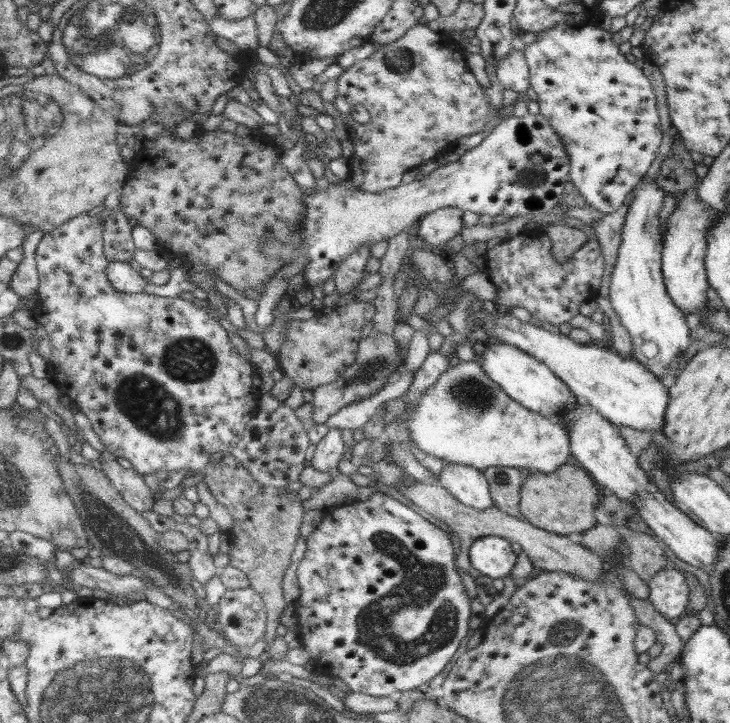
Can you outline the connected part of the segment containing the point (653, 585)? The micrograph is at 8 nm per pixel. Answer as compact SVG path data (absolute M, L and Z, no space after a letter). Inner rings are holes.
M664 568L648 582L649 602L666 618L673 621L687 611L689 586L684 574L674 568Z

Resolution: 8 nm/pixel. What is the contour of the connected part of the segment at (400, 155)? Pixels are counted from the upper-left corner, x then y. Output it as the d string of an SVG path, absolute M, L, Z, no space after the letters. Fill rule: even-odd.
M419 22L410 28L404 36L400 39L391 42L390 44L381 45L378 51L374 51L368 58L364 60L359 60L343 71L342 74L337 78L337 88L336 88L336 99L334 100L334 106L337 108L338 112L341 114L343 122L349 123L349 128L347 129L349 134L349 140L354 144L354 153L349 157L349 180L354 184L355 188L371 193L379 193L389 188L394 188L396 185L402 183L403 174L412 169L417 168L426 161L439 158L443 152L453 150L456 145L458 138L462 136L471 136L475 133L480 133L487 122L494 120L497 110L496 107L490 107L490 103L486 101L486 95L484 94L484 89L476 78L474 74L471 73L470 69L466 66L465 52L463 48L457 44L452 38L450 38L447 33L434 33L427 28L426 25L422 25ZM354 105L362 105L370 113L371 119L366 124L360 124L358 122L352 123L352 118L350 111L353 109Z

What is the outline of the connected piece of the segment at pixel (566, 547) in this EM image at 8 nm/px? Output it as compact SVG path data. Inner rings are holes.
M399 482L395 488L401 490L410 502L416 504L426 513L436 518L442 524L446 524L453 533L457 534L464 546L468 548L477 538L482 536L504 537L508 542L514 541L521 545L521 548L531 560L534 568L552 571L564 571L572 573L573 576L583 578L591 583L601 583L605 573L605 564L601 556L593 553L586 545L574 542L567 535L559 535L536 528L525 519L520 520L500 512L498 508L486 508L476 510L470 506L464 506L459 500L447 492L438 482Z

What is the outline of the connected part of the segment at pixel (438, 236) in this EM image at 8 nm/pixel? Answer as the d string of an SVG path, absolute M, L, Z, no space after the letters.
M448 206L421 217L418 236L428 247L447 247L447 243L460 235L463 228L464 210Z

